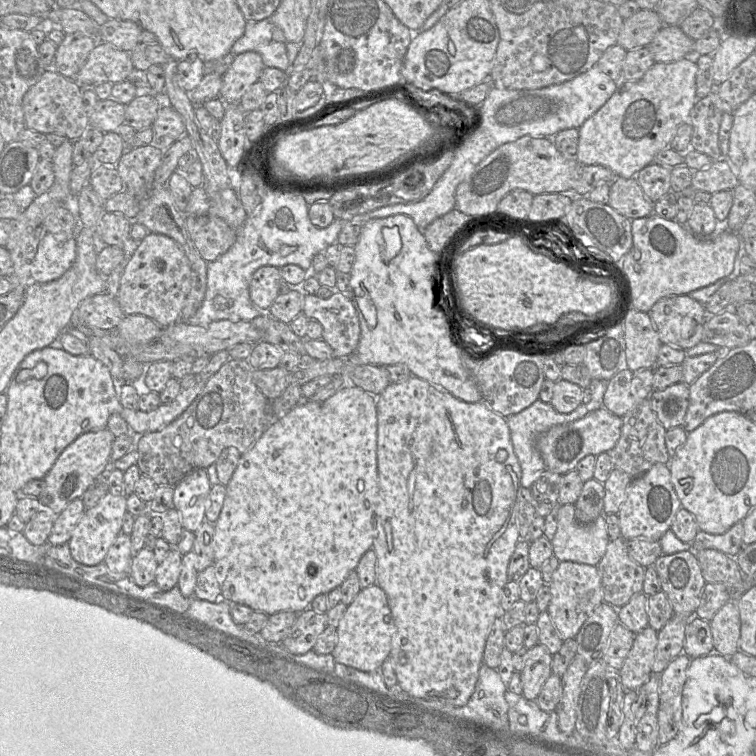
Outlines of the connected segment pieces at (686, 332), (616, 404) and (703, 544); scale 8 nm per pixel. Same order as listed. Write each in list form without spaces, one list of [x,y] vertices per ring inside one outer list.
[[[690,295],[664,297],[647,313],[662,344],[683,350],[702,342],[704,324],[710,316]]]
[[[628,368],[618,372],[607,383],[603,407],[623,417],[653,391],[653,369],[632,371]]]
[[[742,522],[735,523],[723,534],[709,534],[699,530],[691,542],[694,552],[715,549],[729,556],[736,556],[742,549],[744,527]]]

